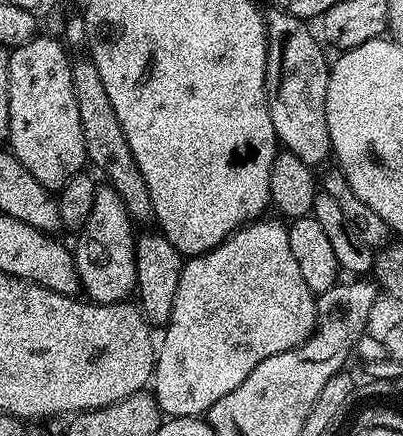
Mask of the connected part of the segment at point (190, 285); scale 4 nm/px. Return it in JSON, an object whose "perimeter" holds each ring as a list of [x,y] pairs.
{"perimeter":[[[267,220],[252,221],[236,229],[208,253],[184,260],[173,311],[162,330],[163,342],[158,342],[155,355],[153,396],[160,414],[168,418],[203,417],[217,399],[225,399],[229,391],[241,387],[257,363],[265,363],[269,355],[281,355],[281,351],[297,347],[315,330],[316,294],[305,287],[305,278],[293,259],[287,225],[282,220]]]}

